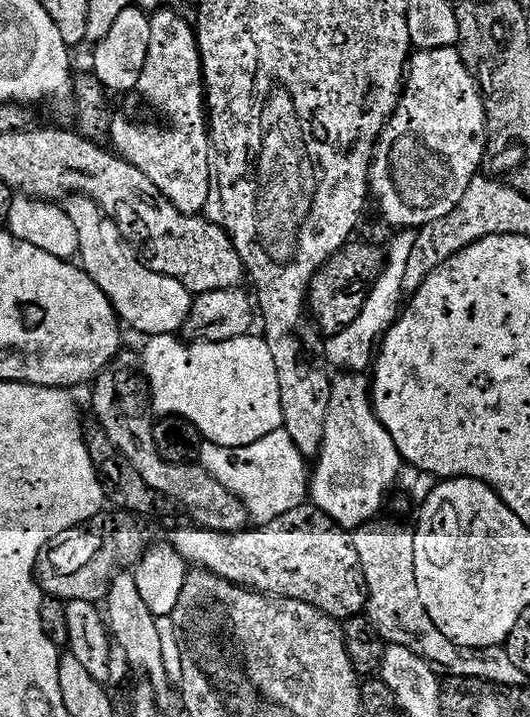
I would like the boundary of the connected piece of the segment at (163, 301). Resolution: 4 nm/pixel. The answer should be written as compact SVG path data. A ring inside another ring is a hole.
M76 198L73 200L76 201L72 205L67 205L66 210L80 230L81 249L78 256L79 259L84 259L82 267L89 278L100 287L102 294L106 294L106 298L112 304L112 309L116 311L117 317L127 327L129 324L134 331L145 332L145 337L148 338L167 336L183 329L185 321L188 320L188 314L192 309L193 293L188 292L186 286L182 286L182 282L178 282L174 278L166 278L162 274L147 268L136 249L124 239L116 222L105 217L104 213L97 208L95 200L91 198Z

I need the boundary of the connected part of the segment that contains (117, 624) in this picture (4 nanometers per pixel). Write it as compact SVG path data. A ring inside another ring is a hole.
M122 570L113 575L112 582L109 584L108 599L104 602L106 611L106 622L123 652L126 654L130 663L144 670L148 681L153 684L157 697L164 698L170 686L168 676L170 672L163 661L161 636L158 634L156 619L142 596L138 592L135 575L128 570Z

